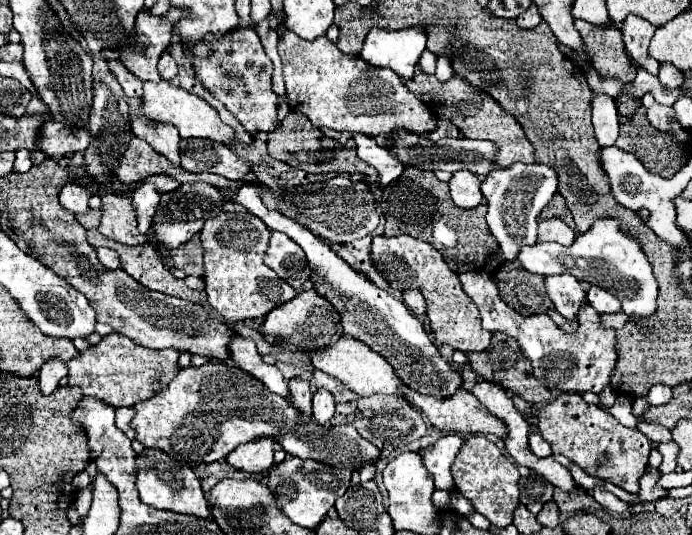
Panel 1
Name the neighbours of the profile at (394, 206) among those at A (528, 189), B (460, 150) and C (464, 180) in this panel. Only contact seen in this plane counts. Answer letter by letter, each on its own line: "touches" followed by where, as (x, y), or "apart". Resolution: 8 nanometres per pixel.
A: touches (488, 225)
B: touches (419, 168)
C: touches (456, 204)

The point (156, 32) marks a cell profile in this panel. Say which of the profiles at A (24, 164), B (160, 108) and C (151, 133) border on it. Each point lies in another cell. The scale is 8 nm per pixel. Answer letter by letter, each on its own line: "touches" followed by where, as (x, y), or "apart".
A: apart
B: touches (153, 80)
C: apart

